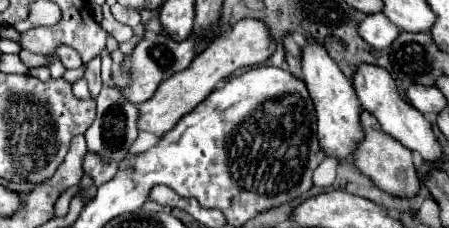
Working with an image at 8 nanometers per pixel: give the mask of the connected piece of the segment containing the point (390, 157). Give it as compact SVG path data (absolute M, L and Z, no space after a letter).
M362 112L360 120L362 120L364 132L366 132L366 138L364 138L364 142L358 144L358 150L352 156L354 166L358 166L358 170L374 182L374 186L378 186L380 190L384 190L396 198L416 196L420 190L420 178L412 164L412 152L406 146L402 146L398 140L394 140L392 136L382 132L378 120L370 112Z

